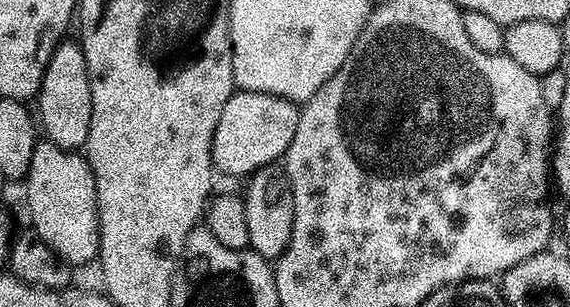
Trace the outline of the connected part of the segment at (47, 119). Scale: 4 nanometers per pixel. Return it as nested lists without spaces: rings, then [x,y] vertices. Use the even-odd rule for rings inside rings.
[[[66,38],[56,46],[42,75],[37,104],[36,112],[40,117],[40,128],[45,139],[69,152],[85,149],[88,126],[92,126],[92,86],[81,43],[74,41],[73,44],[70,38]]]

